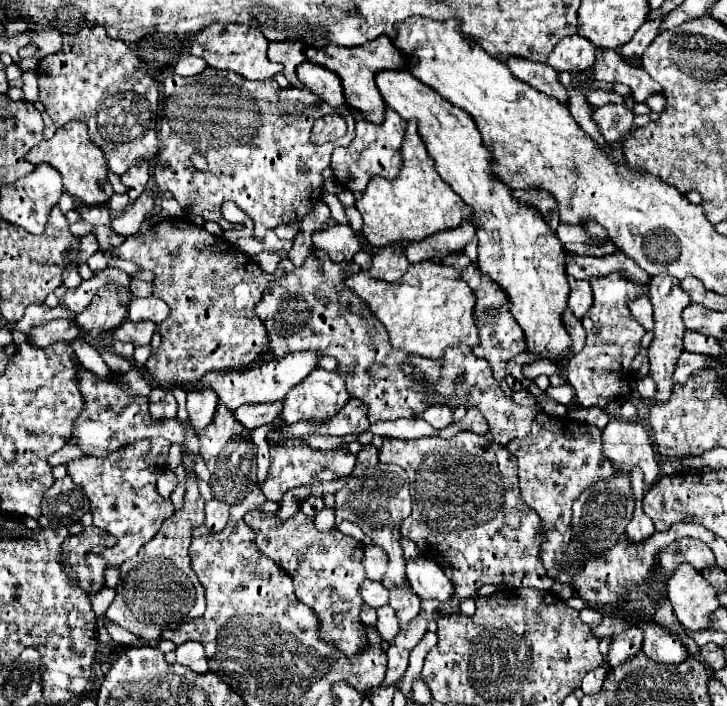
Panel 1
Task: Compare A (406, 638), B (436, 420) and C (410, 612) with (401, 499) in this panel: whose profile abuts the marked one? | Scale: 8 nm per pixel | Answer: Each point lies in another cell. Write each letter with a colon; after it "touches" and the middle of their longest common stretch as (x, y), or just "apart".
A: touches (409, 490)
B: apart
C: touches (398, 586)

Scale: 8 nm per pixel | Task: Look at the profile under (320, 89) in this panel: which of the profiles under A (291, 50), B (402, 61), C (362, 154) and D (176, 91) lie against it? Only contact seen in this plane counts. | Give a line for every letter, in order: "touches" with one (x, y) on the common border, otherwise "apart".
A: touches (296, 73)
B: touches (335, 73)
C: apart
D: touches (322, 99)

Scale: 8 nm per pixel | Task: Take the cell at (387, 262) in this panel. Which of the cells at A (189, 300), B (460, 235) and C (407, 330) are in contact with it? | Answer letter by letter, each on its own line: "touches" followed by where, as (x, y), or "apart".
A: apart
B: touches (406, 255)
C: touches (388, 281)

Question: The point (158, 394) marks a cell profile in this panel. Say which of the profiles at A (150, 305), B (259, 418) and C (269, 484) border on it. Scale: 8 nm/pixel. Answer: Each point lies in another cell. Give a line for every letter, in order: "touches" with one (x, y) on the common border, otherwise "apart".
A: apart
B: apart
C: apart

